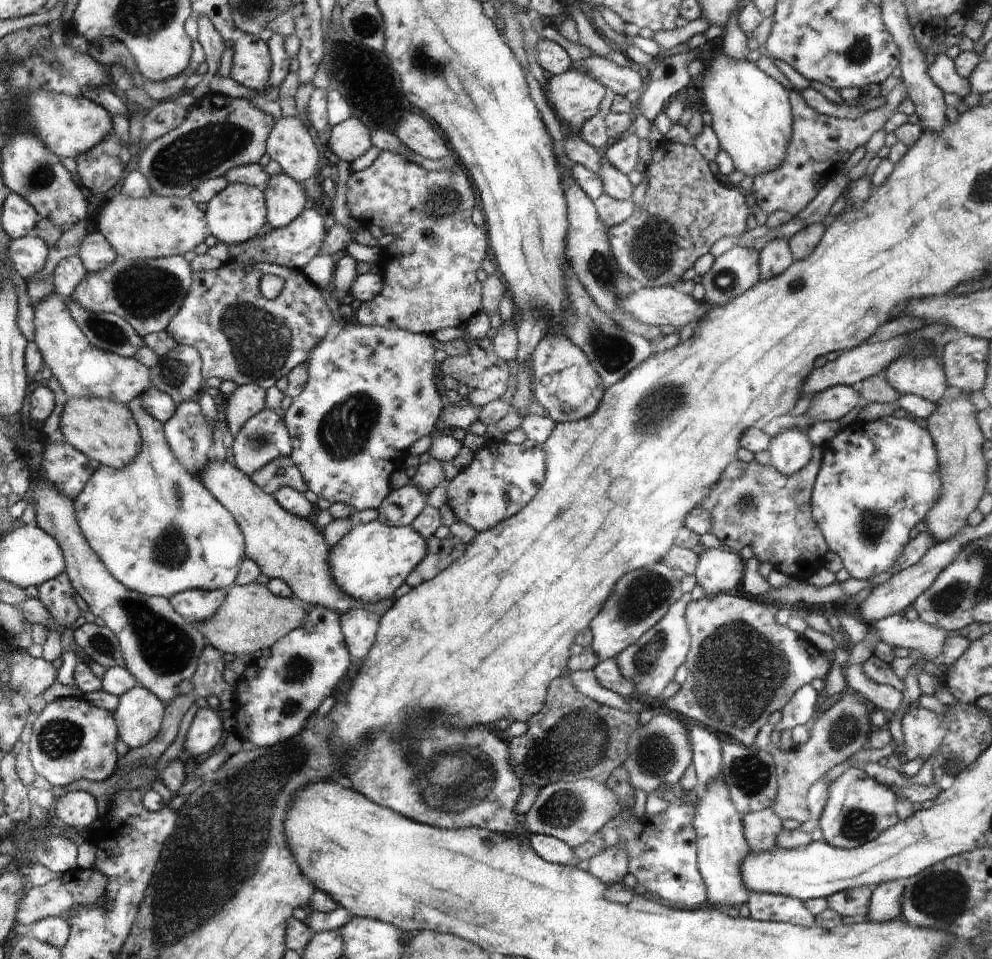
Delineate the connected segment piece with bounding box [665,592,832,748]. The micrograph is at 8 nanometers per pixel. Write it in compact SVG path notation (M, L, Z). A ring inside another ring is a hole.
M739 592L692 600L686 611L691 632L691 653L687 656L687 664L684 664L688 676L680 690L665 700L666 706L679 716L690 718L716 732L729 734L744 746L754 748L756 734L769 723L770 716L781 712L802 686L811 684L816 678L825 680L830 671L831 655L820 651L787 625L777 622L776 615L781 607L774 600L753 600Z

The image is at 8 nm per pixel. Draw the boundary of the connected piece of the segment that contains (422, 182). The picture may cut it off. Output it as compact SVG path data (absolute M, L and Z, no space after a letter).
M382 151L374 164L362 171L351 171L348 179L347 206L350 216L363 226L377 226L386 234L394 234L394 242L388 247L390 258L382 263L384 289L372 301L362 303L354 318L363 326L396 328L410 333L434 335L448 327L464 327L464 322L473 319L482 308L482 286L476 278L476 270L486 258L488 242L484 230L478 228L470 214L476 204L466 174L452 170L428 171L409 161L406 156Z

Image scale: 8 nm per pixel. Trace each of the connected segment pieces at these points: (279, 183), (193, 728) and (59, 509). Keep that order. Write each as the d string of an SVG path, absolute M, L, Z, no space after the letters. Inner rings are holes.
M284 173L271 176L264 192L267 193L268 224L274 230L288 227L308 205L300 183Z
M212 707L199 708L195 714L184 741L188 756L204 756L220 743L222 738L222 719Z
M32 473L32 482L22 499L8 508L13 522L17 524L26 506L32 504L37 525L55 537L63 549L67 575L76 592L80 593L89 610L96 617L100 616L105 626L118 637L127 671L142 687L163 700L164 704L174 703L176 686L184 678L195 674L201 655L208 645L203 633L191 621L180 616L169 599L140 594L116 580L83 535L72 499L62 496L48 482L36 479L36 473Z

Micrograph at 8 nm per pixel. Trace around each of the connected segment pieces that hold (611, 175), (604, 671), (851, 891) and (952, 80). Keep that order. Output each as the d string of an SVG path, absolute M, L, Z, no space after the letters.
M596 148L600 156L600 170L598 176L603 185L603 193L617 200L626 200L633 196L633 186L624 172L620 172L616 166L612 166L605 158L604 151L606 148Z
M616 658L599 661L591 670L596 682L604 689L627 699L635 696L636 686L632 680L622 675Z
M852 886L848 890L836 892L827 899L828 909L836 912L841 918L850 916L857 921L864 921L868 918L868 904L873 889L870 886Z
M938 53L929 57L927 74L943 93L952 93L960 98L970 94L970 82L959 76L953 60L945 53Z

